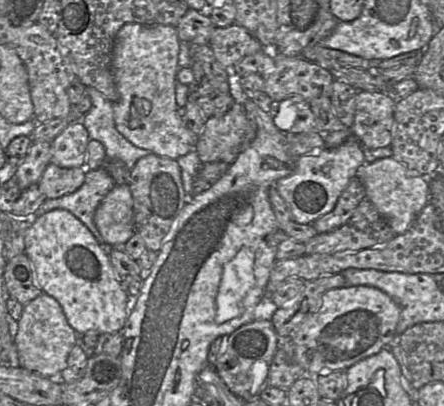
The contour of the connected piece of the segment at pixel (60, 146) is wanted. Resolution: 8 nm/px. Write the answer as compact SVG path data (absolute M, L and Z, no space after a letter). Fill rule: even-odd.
M81 121L69 124L51 142L51 163L63 168L85 168L89 140L88 131Z

